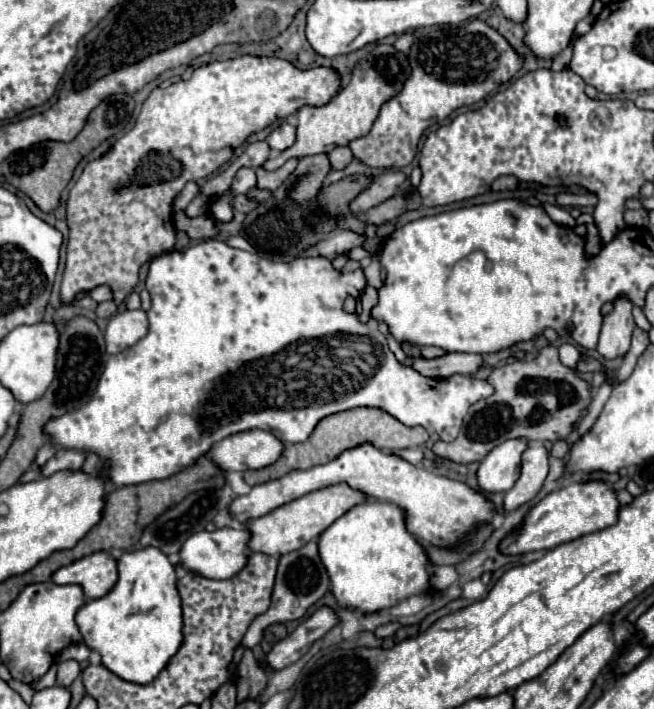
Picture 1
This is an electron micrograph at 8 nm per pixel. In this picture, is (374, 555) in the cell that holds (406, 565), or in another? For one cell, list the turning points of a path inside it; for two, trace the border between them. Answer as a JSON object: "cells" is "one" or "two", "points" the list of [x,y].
{"cells":"one","points":[[379,565]]}

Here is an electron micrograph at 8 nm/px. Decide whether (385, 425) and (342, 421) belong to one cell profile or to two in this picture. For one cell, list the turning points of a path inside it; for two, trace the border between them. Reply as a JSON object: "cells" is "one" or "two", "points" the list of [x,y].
{"cells":"one","points":[[363,436]]}

